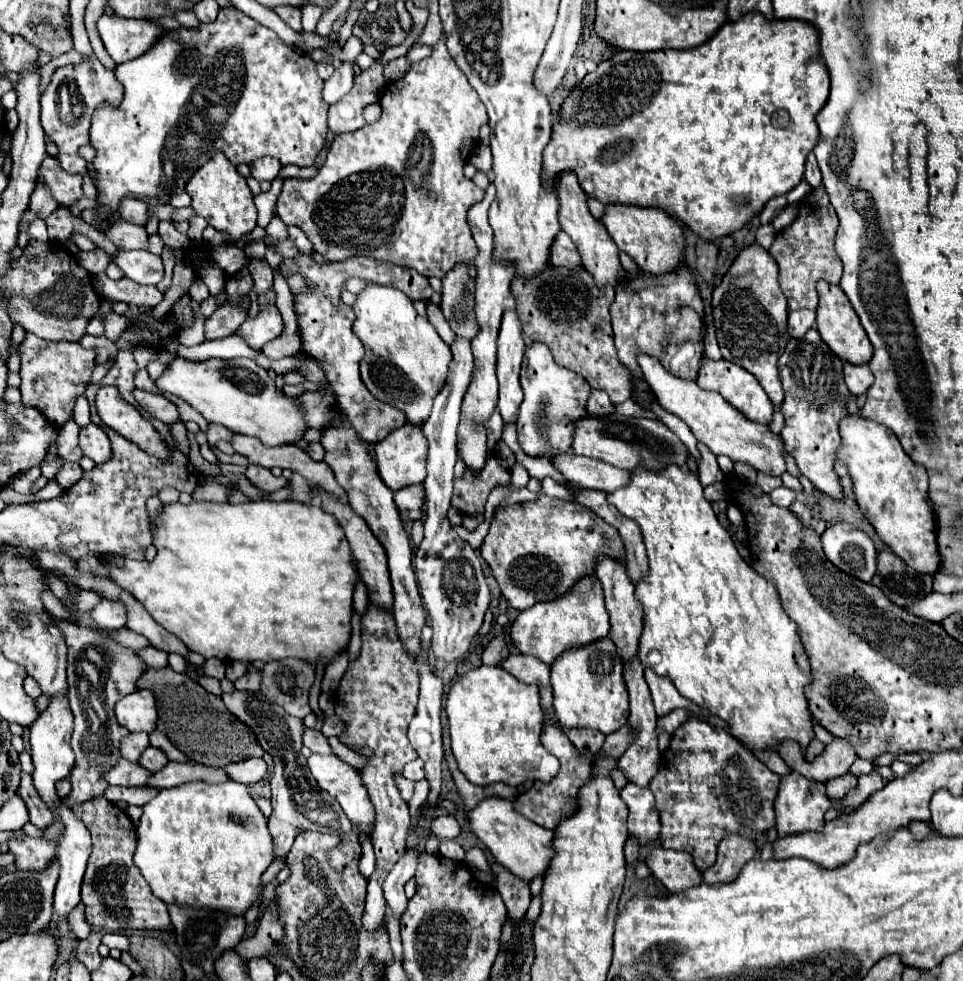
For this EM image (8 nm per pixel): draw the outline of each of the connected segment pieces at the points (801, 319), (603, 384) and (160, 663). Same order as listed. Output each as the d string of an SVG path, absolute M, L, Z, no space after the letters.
M795 310L789 312L789 336L791 338L803 338L805 332L815 324L815 312L813 310Z
M545 268L537 278L513 278L511 294L517 302L517 316L521 320L521 336L525 346L535 342L545 344L555 364L583 376L591 388L605 390L613 404L631 398L631 372L617 360L613 346L613 330L609 306L615 298L613 286L597 288L593 276L585 268Z
M149 646L149 648L139 650L137 654L139 654L151 668L167 668L167 652L163 652L163 650L157 650L157 648Z

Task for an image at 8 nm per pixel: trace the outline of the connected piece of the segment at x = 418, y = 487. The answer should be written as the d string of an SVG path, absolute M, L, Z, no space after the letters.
M411 484L397 490L395 504L403 518L407 520L423 518L423 484Z

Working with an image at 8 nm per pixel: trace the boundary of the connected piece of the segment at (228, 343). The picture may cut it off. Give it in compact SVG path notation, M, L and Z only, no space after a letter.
M231 334L227 338L217 338L217 340L205 340L199 346L179 346L177 348L177 356L191 360L191 362L203 362L209 358L237 358L237 356L245 356L245 358L257 358L259 352L249 348L245 340L241 340L241 336Z

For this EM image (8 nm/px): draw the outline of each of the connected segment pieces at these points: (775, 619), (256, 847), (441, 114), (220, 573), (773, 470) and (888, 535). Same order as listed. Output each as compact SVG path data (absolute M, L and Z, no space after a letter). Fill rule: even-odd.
M673 464L663 468L661 472L651 472L647 468L639 468L639 470L631 472L631 480L627 486L609 494L609 502L613 506L617 506L617 510L623 516L627 516L639 524L641 534L643 534L643 542L647 548L647 558L649 558L649 576L645 580L641 580L635 588L635 598L641 602L643 612L645 612L643 634L639 638L639 662L645 668L651 668L655 674L669 678L681 696L685 696L687 700L691 700L699 708L705 708L711 714L725 720L729 726L729 734L735 740L739 740L747 750L777 750L777 746L781 742L793 740L801 746L801 752L805 756L805 750L811 744L811 740L815 738L815 732L813 732L813 716L809 712L809 704L807 704L807 696L805 696L805 686L811 684L811 670L809 670L809 660L805 656L803 644L801 644L799 634L797 634L797 626L783 612L775 586L771 582L767 582L763 576L759 576L751 566L747 566L741 560L729 532L719 524L717 514L713 512L711 504L705 500L703 486L699 484L697 476L689 474L689 470L685 466L673 466Z
M189 782L183 786L175 786L175 788L167 788L161 790L149 804L143 806L143 816L141 816L141 824L137 828L137 850L135 850L135 864L139 866L141 874L145 876L145 880L149 882L151 890L155 896L159 896L159 900L163 900L165 904L177 904L177 906L193 906L193 908L209 908L209 910L217 910L223 914L233 914L233 916L243 916L259 898L261 894L261 877L267 870L267 866L273 862L273 840L271 834L267 830L267 818L263 816L263 812L257 808L255 800L251 798L251 794L247 792L245 784L239 782L223 782L223 784L205 784L205 782Z
M445 38L433 46L429 58L415 62L401 80L385 88L381 106L383 114L375 124L367 124L357 132L333 140L327 160L315 178L287 178L275 212L287 226L299 226L313 242L315 252L329 262L369 256L413 268L425 278L443 278L459 262L477 256L467 212L473 204L483 200L485 190L463 176L463 166L479 142L479 128L487 124L485 106L469 86L465 74L451 60ZM385 158L387 168L377 170Z
M257 500L257 502L243 502L243 504L213 504L213 502L191 502L189 506L183 506L179 502L171 506L163 506L163 512L157 520L153 520L153 544L157 546L157 556L153 562L133 562L133 560L119 560L119 558L107 558L105 568L111 572L111 578L115 584L119 584L123 590L131 592L151 614L151 618L157 620L167 632L173 632L179 636L185 646L193 652L199 652L203 658L219 658L223 662L239 660L239 662L271 662L271 660L283 660L283 658L297 658L305 660L309 664L323 662L325 666L339 654L347 652L349 638L351 638L351 616L353 616L353 588L357 582L357 572L351 562L351 550L345 540L343 528L335 520L335 516L327 514L321 506L303 504L303 502L269 502L269 500Z
M641 354L639 366L643 370L643 378L649 384L651 392L657 396L659 404L679 416L695 434L697 440L707 444L707 448L715 456L729 456L733 462L743 462L753 466L755 470L771 476L781 476L785 468L785 444L781 436L773 434L767 426L751 422L747 416L743 416L737 408L733 408L721 394L701 390L693 380L681 380L677 376L671 376L655 358Z
M847 416L841 424L841 448L837 458L849 466L855 500L863 516L871 522L877 536L909 568L919 574L935 574L941 564L937 548L935 516L929 504L929 480L921 464L915 464L901 448L897 436L883 424Z

